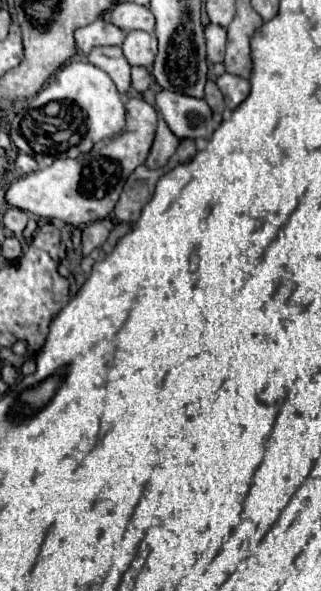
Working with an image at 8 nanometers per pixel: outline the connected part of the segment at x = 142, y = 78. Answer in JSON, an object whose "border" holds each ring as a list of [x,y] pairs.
{"border":[[[134,66],[132,68],[132,88],[142,94],[144,90],[148,90],[150,84],[152,84],[152,74],[142,66]]]}

